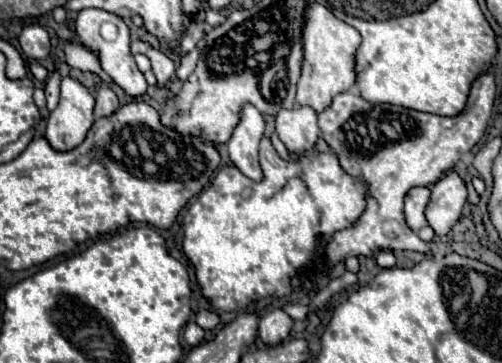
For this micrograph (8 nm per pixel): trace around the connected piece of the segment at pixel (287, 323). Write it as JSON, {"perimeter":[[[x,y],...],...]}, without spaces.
{"perimeter":[[[275,309],[261,319],[259,337],[265,345],[273,347],[273,345],[279,345],[281,341],[285,341],[289,337],[291,327],[293,327],[293,319],[283,309]]]}

